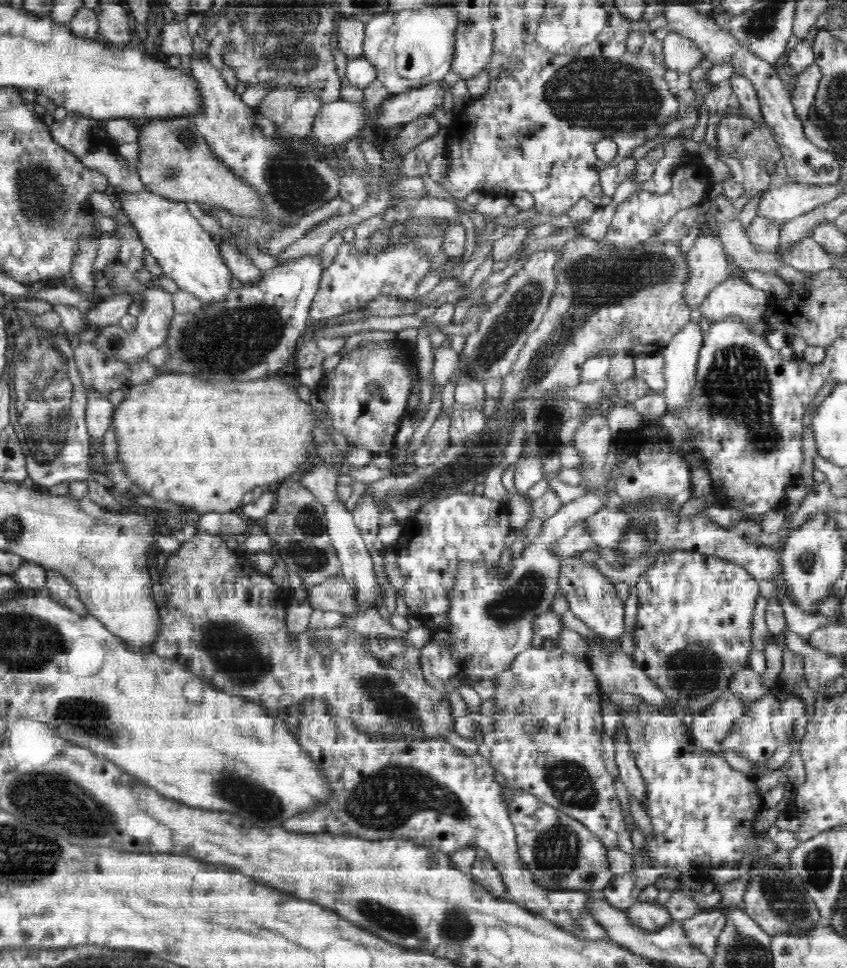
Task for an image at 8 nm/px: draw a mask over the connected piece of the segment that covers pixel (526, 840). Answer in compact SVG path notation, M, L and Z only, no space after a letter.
M513 788L508 810L516 833L517 856L538 885L548 890L598 893L611 883L615 874L607 859L608 846L579 820L522 788Z

